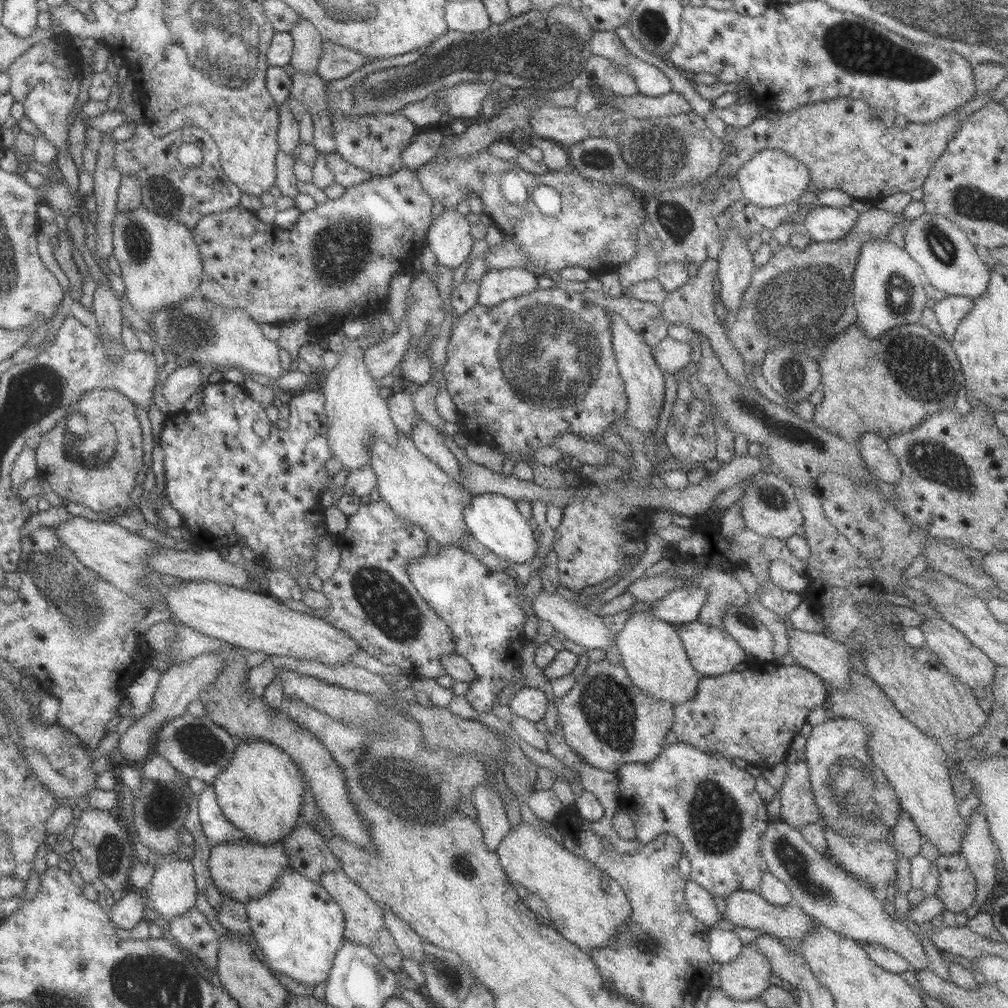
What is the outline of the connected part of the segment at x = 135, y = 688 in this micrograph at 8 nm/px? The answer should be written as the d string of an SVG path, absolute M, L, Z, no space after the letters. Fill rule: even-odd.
M148 667L138 672L135 679L130 683L128 697L131 708L128 710L127 716L131 716L132 720L140 720L153 708L153 694L158 686L160 677L161 672L158 669Z

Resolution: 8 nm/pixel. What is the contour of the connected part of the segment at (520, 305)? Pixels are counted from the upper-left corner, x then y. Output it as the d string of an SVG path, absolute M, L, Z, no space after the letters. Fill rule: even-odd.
M553 286L550 289L538 288L531 293L521 294L492 307L478 304L461 314L447 345L447 360L443 366L443 376L447 380L446 389L457 406L460 422L467 428L466 435L469 440L487 444L498 453L504 454L504 458L518 460L518 458L533 458L528 452L533 452L542 446L551 446L555 438L563 434L601 436L607 433L609 424L627 412L629 406L625 384L618 370L616 355L613 351L609 312L598 305L585 302L582 293L572 292L570 294L570 292Z

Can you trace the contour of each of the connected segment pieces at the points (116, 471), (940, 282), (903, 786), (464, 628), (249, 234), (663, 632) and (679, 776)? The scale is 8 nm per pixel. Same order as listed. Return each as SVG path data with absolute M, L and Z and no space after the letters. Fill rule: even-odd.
M94 388L85 392L78 402L72 404L67 415L56 426L43 434L35 449L37 476L50 483L52 491L60 495L65 504L76 503L94 512L110 516L126 514L131 504L131 495L138 488L136 477L144 471L144 448L142 430L138 422L124 422L124 404L119 406L122 394L114 389ZM80 408L86 414L104 418L96 434L90 438L76 438L68 430L68 420L78 414Z
M923 213L909 222L903 234L905 251L919 264L925 282L948 295L978 298L988 288L990 270L967 234L958 225L937 214Z
M852 671L849 674L850 677L850 686L847 689L837 689L829 688L829 696L825 708L827 709L829 716L834 716L836 718L855 718L856 720L861 720L867 728L870 729L870 738L868 738L868 751L869 755L872 757L872 760L876 763L876 766L879 766L880 769L884 771L884 774L888 777L888 780L891 782L895 793L898 795L898 798L901 802L901 808L906 811L912 820L918 825L918 830L921 832L924 839L931 840L932 844L937 847L940 854L949 855L954 853L960 853L961 842L964 834L968 830L968 819L965 819L958 813L958 805L960 803L959 799L956 799L954 791L952 791L952 782L950 781L949 766L947 765L946 758L948 758L947 748L943 747L933 736L928 736L924 734L922 730L913 723L910 722L907 718L904 718L904 715L894 706L894 703L888 698L888 695L868 676L864 675L858 671Z
M441 546L435 553L430 553L429 550L422 557L412 559L405 569L420 597L450 627L456 641L455 653L468 660L474 669L475 679L469 682L465 697L478 713L492 713L494 698L500 690L511 686L510 680L514 678L514 670L519 667L521 660L520 650L530 641L524 634L524 623L528 614L522 607L521 583L518 583L516 576L489 569L473 554L456 546Z
M402 167L398 172L392 173L391 175L386 176L373 176L370 180L367 180L366 182L361 182L360 184L357 184L356 186L350 187L346 189L346 192L338 199L328 199L326 202L322 204L318 204L316 209L311 209L310 211L302 212L299 216L298 222L296 223L296 226L292 230L284 230L283 228L280 228L275 223L269 224L264 223L260 221L257 217L257 212L246 210L246 208L242 208L240 205L235 206L234 208L230 208L228 210L219 212L219 213L210 213L206 216L202 217L198 224L191 230L192 234L194 235L196 244L199 246L201 255L202 255L202 262L204 263L203 266L203 276L200 283L200 286L198 288L198 293L204 295L207 299L209 299L212 303L218 303L220 306L229 308L229 309L244 309L251 317L254 322L257 322L259 325L263 322L270 323L274 325L280 326L281 324L286 324L287 322L290 322L291 320L298 320L298 319L306 319L308 317L313 317L315 314L318 314L320 312L330 314L330 319L327 324L324 324L324 328L328 330L328 334L330 332L334 332L338 327L340 327L343 320L347 317L351 317L350 313L348 313L346 308L352 308L352 306L360 306L362 308L364 314L378 314L381 312L384 312L386 310L385 304L386 300L388 299L388 293L390 292L390 282L392 280L392 277L396 274L400 273L406 273L406 272L412 272L412 260L414 260L414 257L418 257L419 254L421 254L422 250L426 246L427 241L427 232L429 229L429 226L431 225L431 219L432 216L432 197L424 190L424 187L421 185L420 180L418 180L416 171L412 170L408 167Z
M648 611L636 612L627 618L624 628L616 634L615 642L621 664L626 667L635 685L648 696L673 705L694 698L703 675L691 665L679 635L679 626L652 616Z
M686 742L667 744L652 761L626 763L617 771L620 808L628 809L633 818L640 843L649 843L660 834L672 834L682 844L691 862L690 879L713 896L724 899L734 891L758 891L768 867L759 852L759 838L769 827L766 804L754 787L756 777L739 768L726 757L696 750Z

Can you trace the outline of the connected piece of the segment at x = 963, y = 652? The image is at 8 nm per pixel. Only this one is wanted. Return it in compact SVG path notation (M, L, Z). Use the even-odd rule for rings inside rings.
M924 617L923 623L919 628L925 636L926 646L937 654L940 662L946 666L948 672L973 689L984 688L989 685L987 691L989 692L988 698L991 700L993 694L991 686L993 685L998 665L977 646L974 646L959 630L956 630L955 626L946 622L942 617Z

